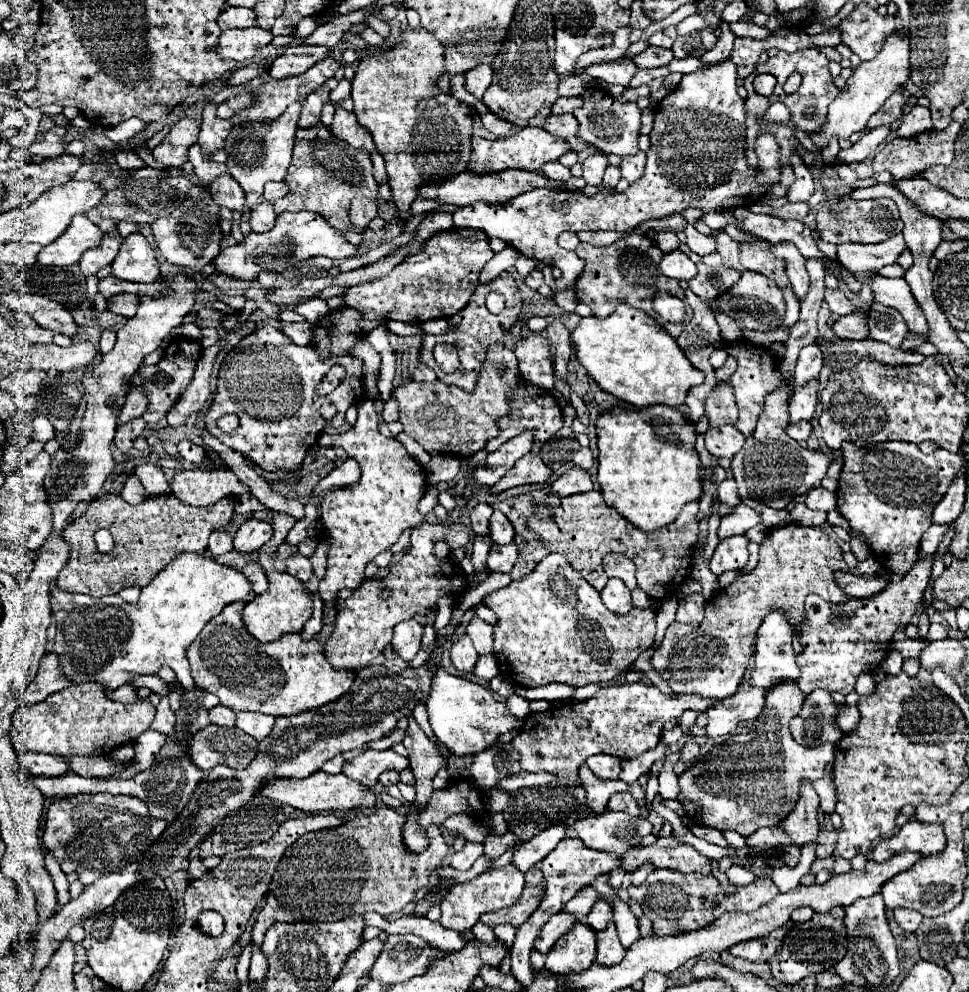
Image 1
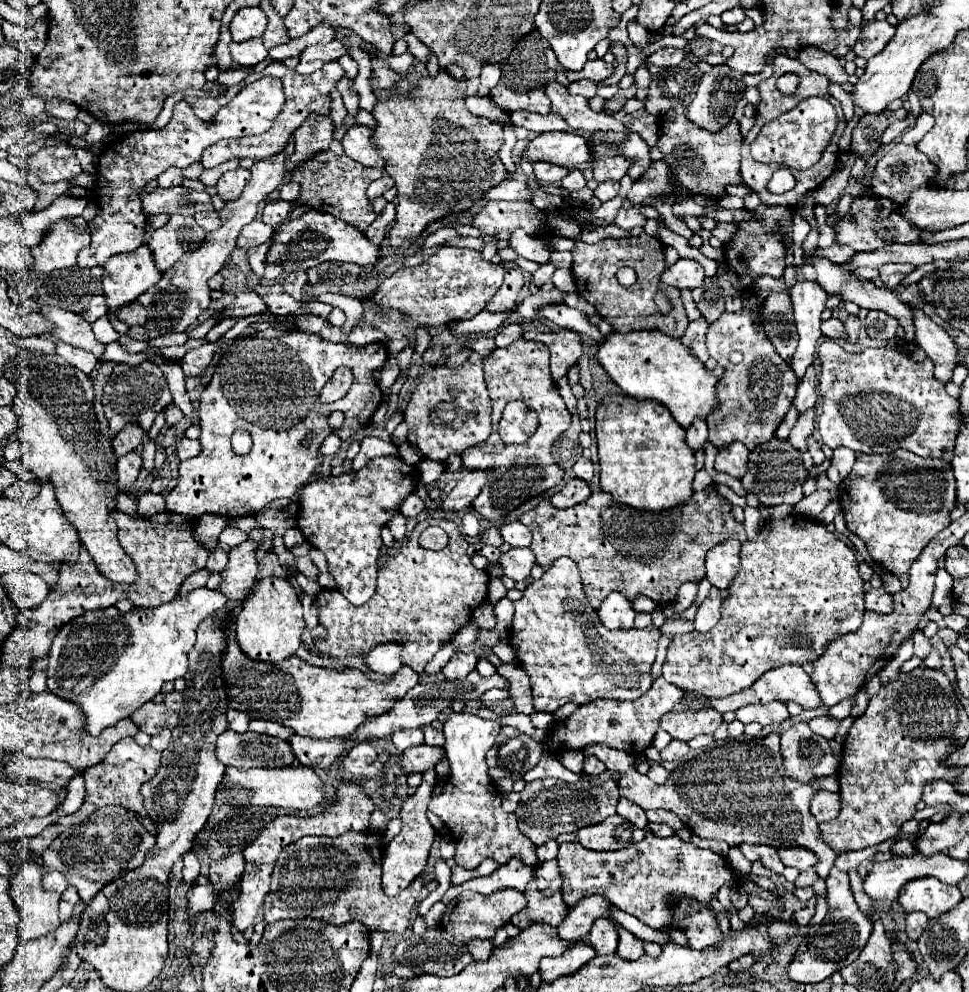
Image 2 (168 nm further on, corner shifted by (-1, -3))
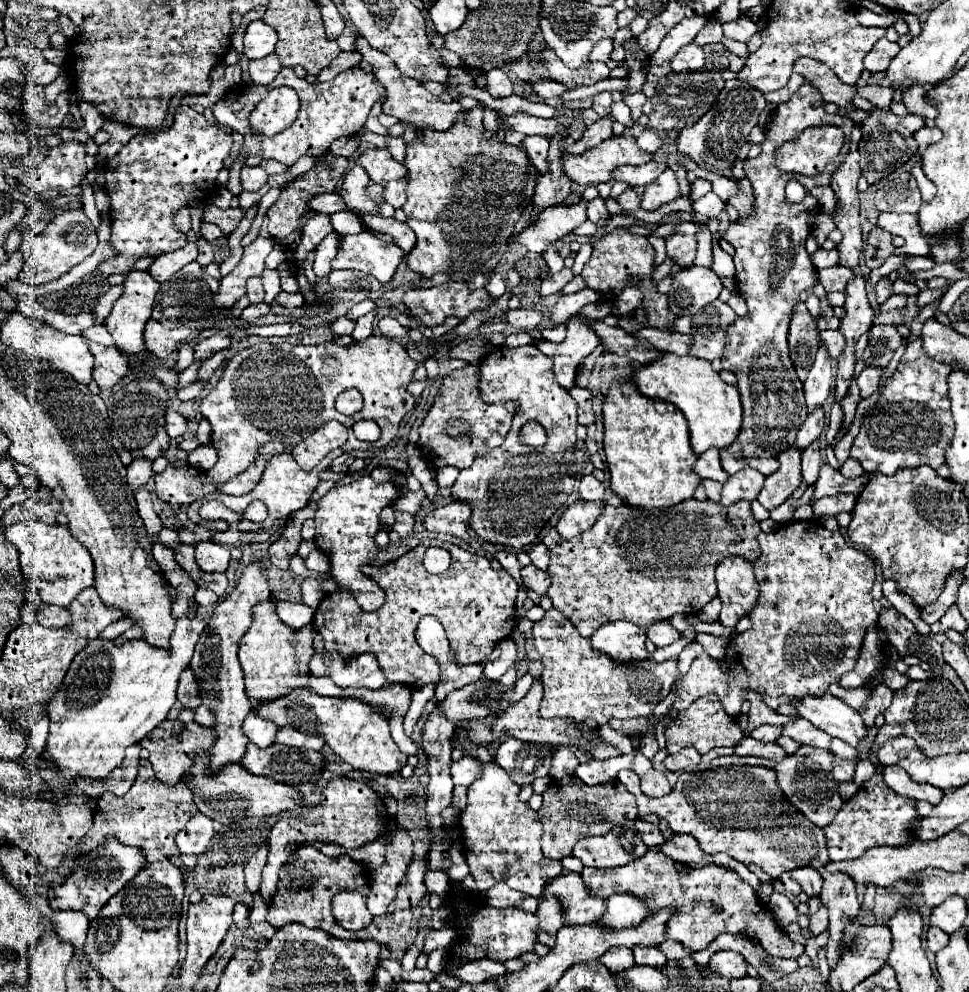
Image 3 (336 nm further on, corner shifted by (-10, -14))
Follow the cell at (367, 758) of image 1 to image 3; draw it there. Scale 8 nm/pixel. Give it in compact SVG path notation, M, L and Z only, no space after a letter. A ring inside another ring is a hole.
M464 756L458 762L452 762L450 766L452 780L454 784L460 784L460 786L470 786L480 776L480 772L482 772L482 764L470 756Z

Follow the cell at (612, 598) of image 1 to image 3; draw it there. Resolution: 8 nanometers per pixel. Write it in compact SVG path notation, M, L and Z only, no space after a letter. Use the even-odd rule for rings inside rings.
M612 622L608 626L600 626L600 630L596 630L596 634L590 638L592 650L606 654L620 664L650 658L644 642L646 632L630 622Z

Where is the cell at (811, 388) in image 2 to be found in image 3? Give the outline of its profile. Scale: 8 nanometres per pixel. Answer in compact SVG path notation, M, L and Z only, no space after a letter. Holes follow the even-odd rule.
M824 408L808 414L808 418L804 420L802 428L798 430L798 436L796 436L796 442L794 446L798 450L804 450L808 448L814 440L818 440L818 436L824 432L824 426L826 426L826 420L824 420Z

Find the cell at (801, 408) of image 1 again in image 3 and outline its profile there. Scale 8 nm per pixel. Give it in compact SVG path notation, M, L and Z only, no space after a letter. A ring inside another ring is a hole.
M816 440L812 446L808 446L808 450L802 452L802 478L808 486L814 484L814 480L818 478L818 470L822 466L822 458L820 458L820 442Z

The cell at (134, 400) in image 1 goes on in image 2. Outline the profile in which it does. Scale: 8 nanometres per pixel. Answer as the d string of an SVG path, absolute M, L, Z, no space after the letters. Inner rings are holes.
M129 423L123 431L113 437L113 451L117 455L125 455L127 451L135 451L143 441L143 427L139 423Z

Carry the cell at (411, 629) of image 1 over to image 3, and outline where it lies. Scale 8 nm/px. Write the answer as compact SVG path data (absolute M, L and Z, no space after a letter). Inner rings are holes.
M318 650L310 658L308 674L310 676L328 676L340 688L378 690L386 684L386 678L376 664L376 656L370 652L344 658L338 652Z

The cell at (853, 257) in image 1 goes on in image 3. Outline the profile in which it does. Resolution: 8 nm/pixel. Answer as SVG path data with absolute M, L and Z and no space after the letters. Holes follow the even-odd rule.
M818 248L814 254L810 254L810 260L814 262L816 268L830 268L830 266L838 264L838 252L836 250Z

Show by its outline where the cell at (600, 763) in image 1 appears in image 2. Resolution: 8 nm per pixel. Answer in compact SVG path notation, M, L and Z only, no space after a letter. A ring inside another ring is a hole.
M585 757L583 769L585 769L585 773L589 773L589 775L599 775L599 773L603 773L607 767L605 767L599 759L595 759L595 757Z

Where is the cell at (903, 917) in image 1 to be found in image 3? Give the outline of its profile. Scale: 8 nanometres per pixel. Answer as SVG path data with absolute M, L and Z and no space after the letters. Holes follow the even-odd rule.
M928 928L928 936L926 936L926 946L928 946L928 950L930 952L940 952L946 944L948 944L948 940L950 940L950 936L946 934L946 932L942 932L940 928Z

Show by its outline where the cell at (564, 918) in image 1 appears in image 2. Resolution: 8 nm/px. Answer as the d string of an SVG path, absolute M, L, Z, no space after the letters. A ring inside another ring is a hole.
M591 895L587 899L581 899L569 913L567 917L559 923L557 927L557 937L565 941L575 941L575 939L585 939L585 935L591 929L591 923L597 917L609 917L607 915L607 899L599 899L599 895Z

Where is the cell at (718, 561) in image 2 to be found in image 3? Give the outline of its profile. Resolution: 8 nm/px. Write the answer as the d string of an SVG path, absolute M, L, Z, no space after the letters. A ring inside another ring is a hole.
M728 556L716 568L718 598L722 600L720 624L736 626L740 618L748 616L758 600L758 582L752 564L742 556Z

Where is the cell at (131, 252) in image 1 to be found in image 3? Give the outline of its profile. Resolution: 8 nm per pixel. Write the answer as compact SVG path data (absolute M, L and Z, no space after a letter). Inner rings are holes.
M128 272L126 274L126 282L124 282L124 294L122 298L114 304L110 316L106 318L106 328L114 338L114 346L118 348L120 354L124 356L138 356L138 358L146 358L146 346L144 346L144 326L150 320L152 314L152 304L154 304L154 296L158 292L158 282L152 280L152 276L148 272Z

